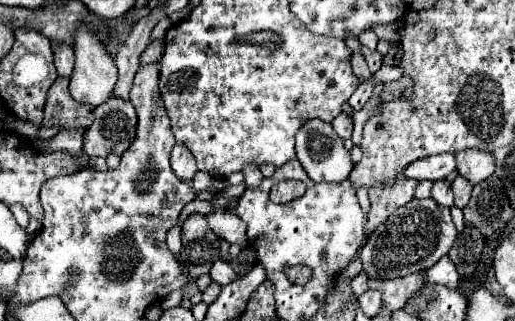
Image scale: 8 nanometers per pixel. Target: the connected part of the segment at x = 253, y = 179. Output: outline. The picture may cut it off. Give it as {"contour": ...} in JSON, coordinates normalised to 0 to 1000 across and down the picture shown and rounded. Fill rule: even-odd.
{"contour":[[[476,514],[472,526],[468,526],[468,539],[476,545],[476,570],[480,570],[480,583],[499,583],[503,570],[507,570],[507,533],[503,533],[503,520],[499,514]]]}

